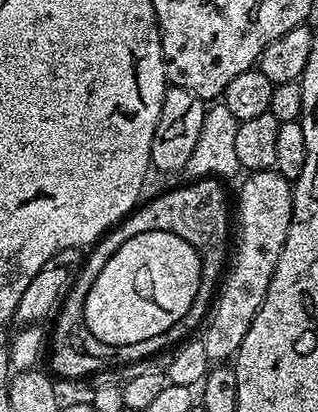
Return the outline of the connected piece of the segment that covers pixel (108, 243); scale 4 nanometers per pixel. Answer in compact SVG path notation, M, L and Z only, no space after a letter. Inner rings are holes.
M205 177L188 181L185 187L164 191L161 195L154 196L149 203L147 201L141 202L139 206L129 211L115 227L105 231L91 247L87 248L85 255L88 256L85 257L80 272L77 275L75 272L62 302L55 312L56 324L53 325L52 331L50 327L50 354L47 359L49 358L48 363L52 366L53 372L51 371L51 374L53 376L61 375L64 379L80 379L83 375L92 375L95 371L110 366L111 363L136 363L139 359L148 359L151 355L156 354L160 355L168 351L164 343L169 343L173 348L176 345L172 339L183 343L180 335L185 339L189 338L184 334L184 331L187 331L191 336L192 333L188 327L192 329L192 323L197 323L196 319L203 324L203 315L186 313L188 319L182 316L184 323L177 321L180 327L176 325L176 331L172 331L172 335L162 333L158 337L150 337L150 341L138 341L130 345L111 347L98 341L98 337L94 337L88 332L82 312L86 293L90 289L90 285L94 285L94 277L98 277L98 273L102 273L102 265L106 265L106 261L110 261L110 257L114 257L114 253L118 253L118 249L122 249L122 245L126 245L126 241L130 241L130 237L138 237L138 233L146 233L147 231L174 233L174 237L182 237L182 241L186 241L200 254L200 275L208 275L208 287L204 287L204 299L213 299L208 296L208 291L216 294L218 287L212 284L212 279L220 282L222 277L216 274L216 271L223 276L226 270L226 260L230 255L230 195L228 199L224 187L225 184L221 180L215 177Z

